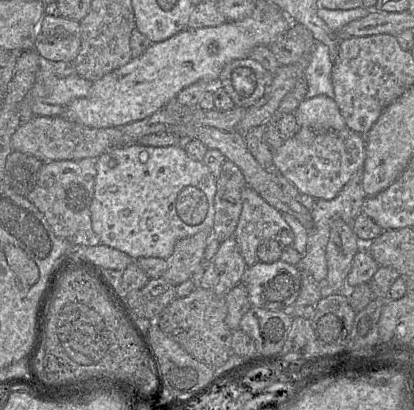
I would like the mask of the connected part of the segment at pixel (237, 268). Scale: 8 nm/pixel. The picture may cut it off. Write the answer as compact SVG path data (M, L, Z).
M234 235L220 244L213 262L218 273L218 282L212 291L218 296L226 296L232 288L242 281L243 274L248 267Z

